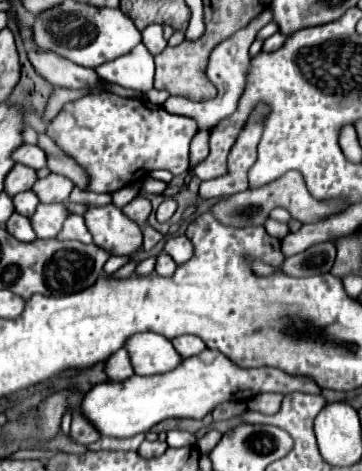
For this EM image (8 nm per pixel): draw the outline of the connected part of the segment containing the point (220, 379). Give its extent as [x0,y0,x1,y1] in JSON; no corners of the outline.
[82,349,320,437]

